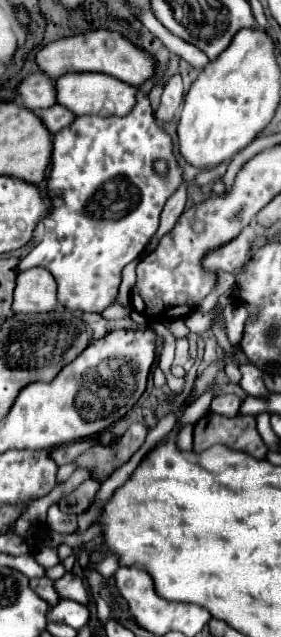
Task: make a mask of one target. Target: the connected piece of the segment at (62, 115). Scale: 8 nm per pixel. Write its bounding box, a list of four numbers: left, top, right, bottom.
[40,105,76,133]

